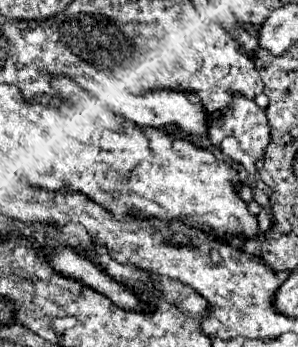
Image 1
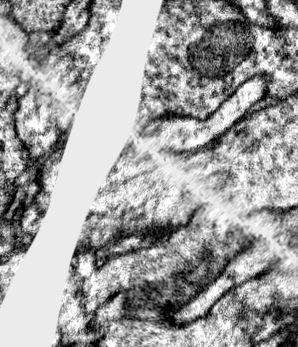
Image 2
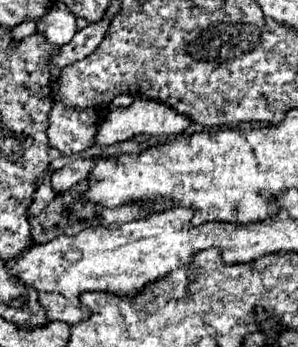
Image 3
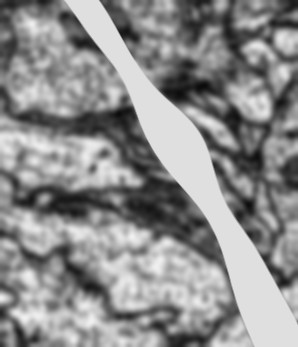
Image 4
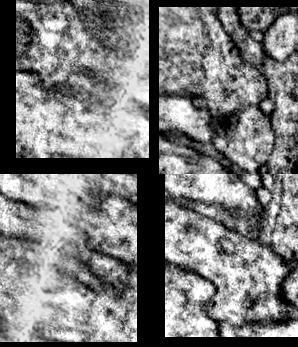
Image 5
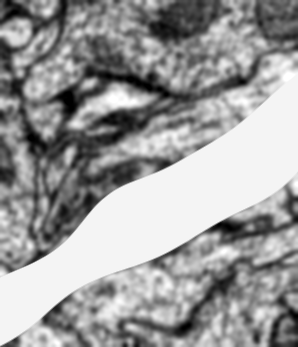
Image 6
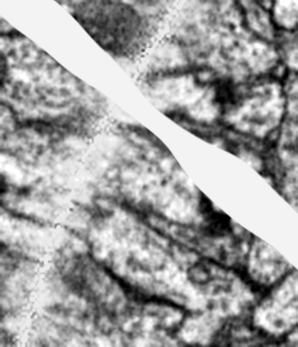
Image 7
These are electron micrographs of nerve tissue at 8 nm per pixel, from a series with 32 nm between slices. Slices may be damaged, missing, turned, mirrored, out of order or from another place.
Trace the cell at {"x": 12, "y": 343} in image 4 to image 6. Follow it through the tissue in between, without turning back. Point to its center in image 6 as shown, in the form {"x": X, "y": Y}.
{"x": 286, "y": 329}

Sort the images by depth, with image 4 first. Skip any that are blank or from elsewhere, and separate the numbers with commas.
4, 6, 3, 7, 5, 1, 2

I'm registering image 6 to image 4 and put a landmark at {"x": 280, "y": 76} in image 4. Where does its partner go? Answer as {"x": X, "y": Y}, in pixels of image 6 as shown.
{"x": 19, "y": 65}

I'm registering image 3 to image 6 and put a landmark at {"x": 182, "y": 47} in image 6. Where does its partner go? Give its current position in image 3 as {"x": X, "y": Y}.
{"x": 213, "y": 69}

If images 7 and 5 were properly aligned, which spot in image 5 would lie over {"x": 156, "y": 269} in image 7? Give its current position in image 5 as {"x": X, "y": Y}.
{"x": 182, "y": 244}

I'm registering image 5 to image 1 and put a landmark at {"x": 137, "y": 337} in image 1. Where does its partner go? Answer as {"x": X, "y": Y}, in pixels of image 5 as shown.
{"x": 120, "y": 329}

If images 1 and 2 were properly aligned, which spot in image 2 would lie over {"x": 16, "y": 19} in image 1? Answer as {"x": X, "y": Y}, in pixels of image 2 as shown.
{"x": 295, "y": 25}

